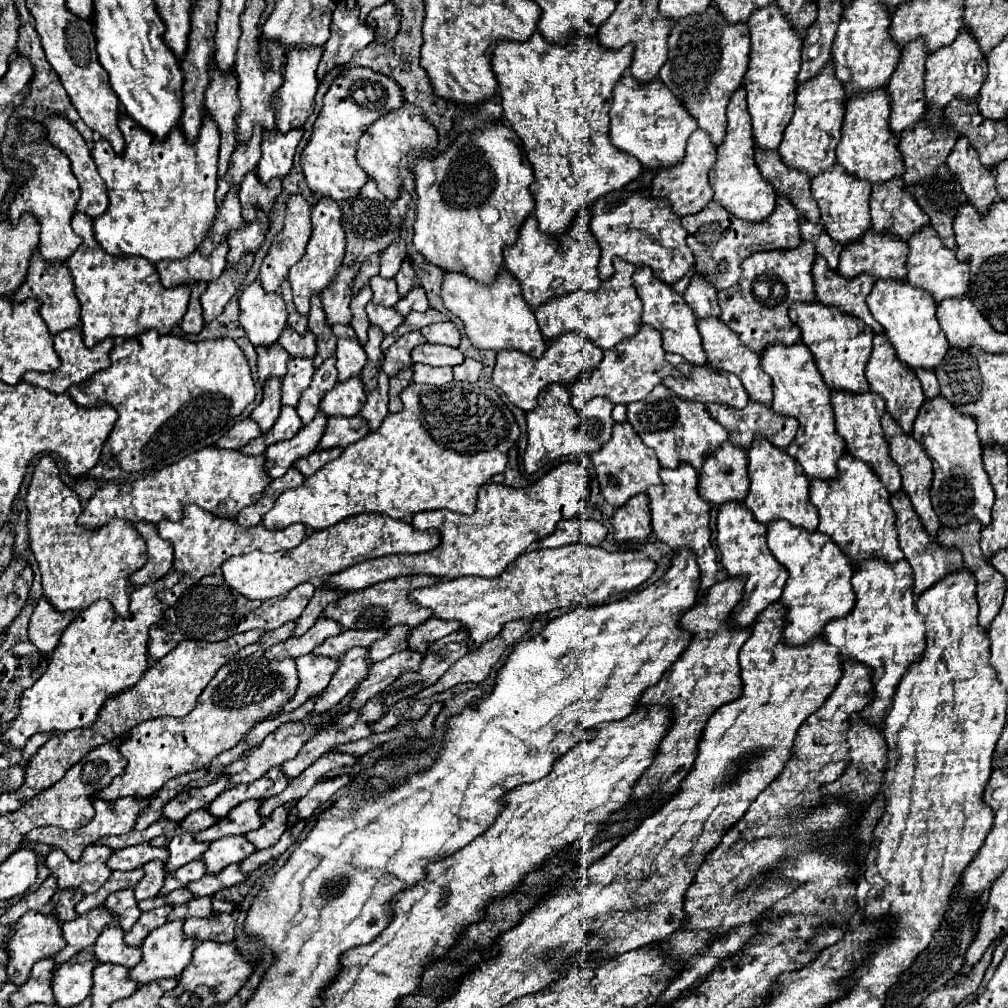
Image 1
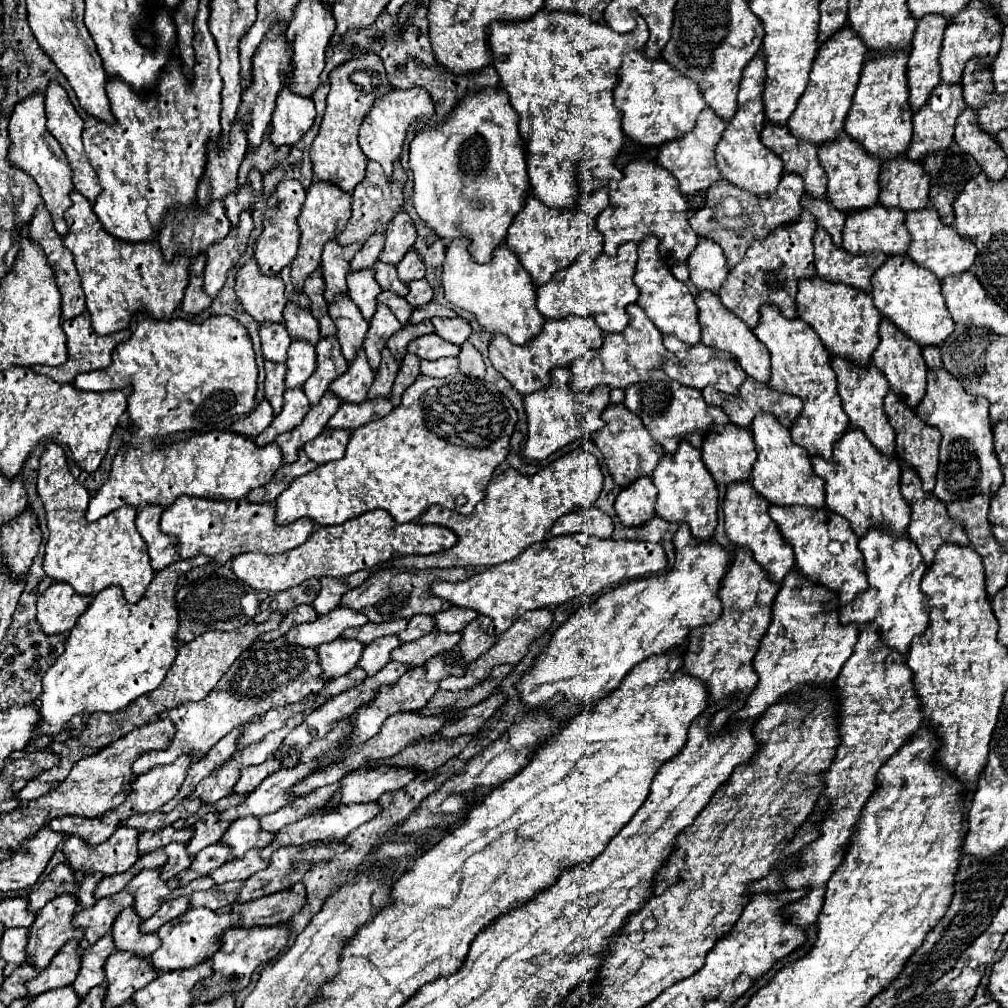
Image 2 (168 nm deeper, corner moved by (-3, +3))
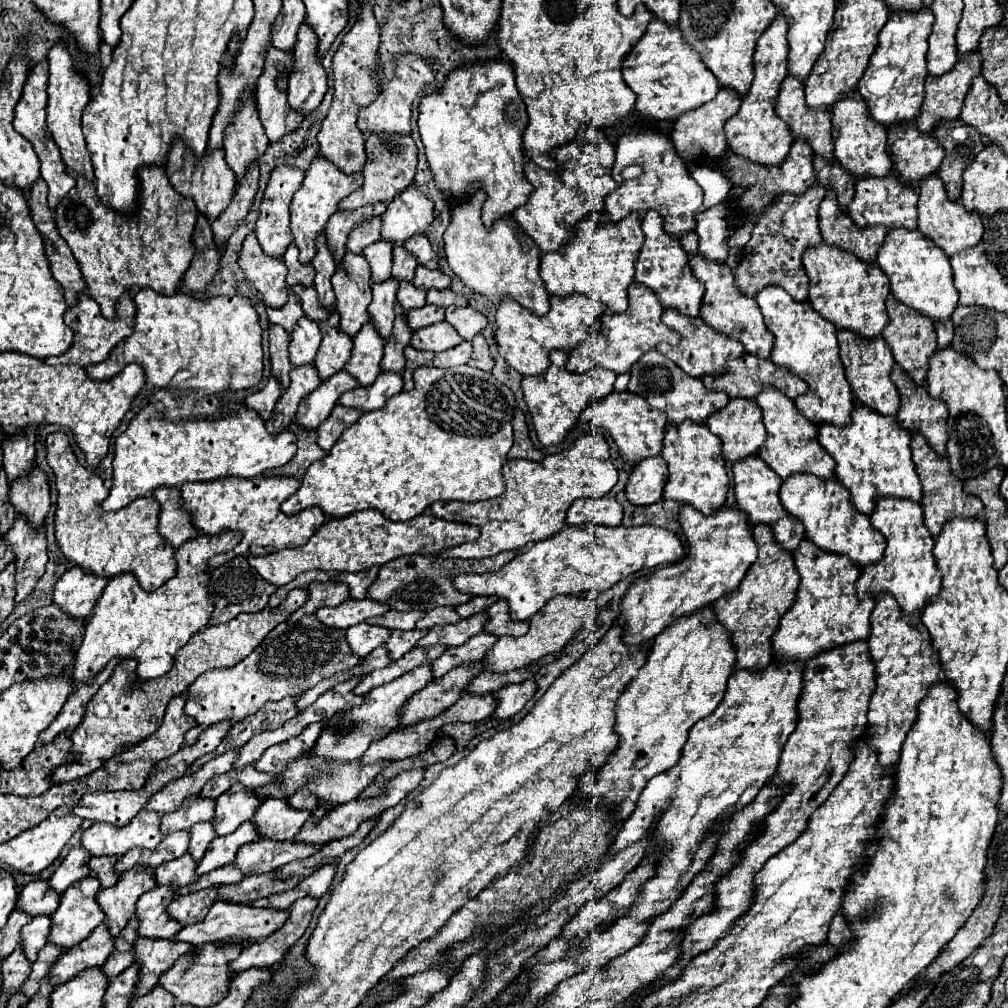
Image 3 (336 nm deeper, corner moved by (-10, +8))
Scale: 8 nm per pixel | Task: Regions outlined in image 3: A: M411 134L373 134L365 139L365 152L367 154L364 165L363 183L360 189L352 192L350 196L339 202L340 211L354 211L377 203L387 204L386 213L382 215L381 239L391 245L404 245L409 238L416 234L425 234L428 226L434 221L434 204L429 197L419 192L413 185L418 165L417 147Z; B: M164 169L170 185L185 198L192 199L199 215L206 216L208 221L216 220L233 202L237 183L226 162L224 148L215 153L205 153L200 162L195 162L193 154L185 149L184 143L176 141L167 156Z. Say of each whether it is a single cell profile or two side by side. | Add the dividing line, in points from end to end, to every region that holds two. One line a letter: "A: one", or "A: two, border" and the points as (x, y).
A: two, border (412, 185), (408, 185), (387, 204)
B: one

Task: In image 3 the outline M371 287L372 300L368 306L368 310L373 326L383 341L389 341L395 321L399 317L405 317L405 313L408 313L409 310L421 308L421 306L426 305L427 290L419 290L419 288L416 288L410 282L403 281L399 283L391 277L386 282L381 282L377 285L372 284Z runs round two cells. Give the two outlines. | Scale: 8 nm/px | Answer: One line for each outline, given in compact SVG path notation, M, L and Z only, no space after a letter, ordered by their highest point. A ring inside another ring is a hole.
M390 279L372 287L372 300L368 306L373 326L383 341L389 341L395 321L405 317L405 310L398 305L396 293L399 282Z
M401 282L396 293L398 305L408 313L409 310L421 308L426 305L427 290L419 290L413 283Z

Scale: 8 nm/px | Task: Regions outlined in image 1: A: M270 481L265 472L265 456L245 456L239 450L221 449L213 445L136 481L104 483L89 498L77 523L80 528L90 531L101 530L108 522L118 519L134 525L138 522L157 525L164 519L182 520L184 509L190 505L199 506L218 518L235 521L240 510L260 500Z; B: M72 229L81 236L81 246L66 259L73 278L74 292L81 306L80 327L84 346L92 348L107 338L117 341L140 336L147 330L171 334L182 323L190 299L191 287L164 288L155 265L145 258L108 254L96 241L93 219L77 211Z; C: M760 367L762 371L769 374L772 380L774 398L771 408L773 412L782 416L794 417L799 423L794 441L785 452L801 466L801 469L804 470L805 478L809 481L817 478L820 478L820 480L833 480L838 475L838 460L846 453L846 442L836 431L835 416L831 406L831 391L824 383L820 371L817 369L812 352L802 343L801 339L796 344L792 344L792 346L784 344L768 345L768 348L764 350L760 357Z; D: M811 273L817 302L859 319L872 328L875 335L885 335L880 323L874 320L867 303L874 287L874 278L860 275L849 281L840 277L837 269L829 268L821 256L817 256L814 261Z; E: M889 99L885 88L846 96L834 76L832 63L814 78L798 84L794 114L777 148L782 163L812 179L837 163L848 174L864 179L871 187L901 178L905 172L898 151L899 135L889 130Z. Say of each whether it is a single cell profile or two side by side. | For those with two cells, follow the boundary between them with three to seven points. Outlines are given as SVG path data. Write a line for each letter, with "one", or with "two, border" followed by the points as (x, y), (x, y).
A: one
B: one
C: one
D: one
E: two, border (846, 97), (840, 139), (834, 148), (837, 162)

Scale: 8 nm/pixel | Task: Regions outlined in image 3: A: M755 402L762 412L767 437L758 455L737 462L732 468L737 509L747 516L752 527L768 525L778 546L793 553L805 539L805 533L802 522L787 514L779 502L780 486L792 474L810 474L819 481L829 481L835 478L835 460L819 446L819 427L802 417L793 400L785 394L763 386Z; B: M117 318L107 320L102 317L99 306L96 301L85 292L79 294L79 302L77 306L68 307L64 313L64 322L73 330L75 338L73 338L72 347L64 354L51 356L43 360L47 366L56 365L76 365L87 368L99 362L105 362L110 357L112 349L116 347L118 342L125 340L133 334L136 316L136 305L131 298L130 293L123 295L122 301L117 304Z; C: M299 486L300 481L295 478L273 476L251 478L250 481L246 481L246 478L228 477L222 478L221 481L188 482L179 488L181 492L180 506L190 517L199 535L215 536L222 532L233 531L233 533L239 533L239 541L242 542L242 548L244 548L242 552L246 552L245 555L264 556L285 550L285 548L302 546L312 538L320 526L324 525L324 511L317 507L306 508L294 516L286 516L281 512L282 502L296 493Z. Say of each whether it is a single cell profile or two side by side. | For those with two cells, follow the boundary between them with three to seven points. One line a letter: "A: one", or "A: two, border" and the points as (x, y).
A: two, border (756, 456), (770, 468), (783, 480)
B: one
C: one

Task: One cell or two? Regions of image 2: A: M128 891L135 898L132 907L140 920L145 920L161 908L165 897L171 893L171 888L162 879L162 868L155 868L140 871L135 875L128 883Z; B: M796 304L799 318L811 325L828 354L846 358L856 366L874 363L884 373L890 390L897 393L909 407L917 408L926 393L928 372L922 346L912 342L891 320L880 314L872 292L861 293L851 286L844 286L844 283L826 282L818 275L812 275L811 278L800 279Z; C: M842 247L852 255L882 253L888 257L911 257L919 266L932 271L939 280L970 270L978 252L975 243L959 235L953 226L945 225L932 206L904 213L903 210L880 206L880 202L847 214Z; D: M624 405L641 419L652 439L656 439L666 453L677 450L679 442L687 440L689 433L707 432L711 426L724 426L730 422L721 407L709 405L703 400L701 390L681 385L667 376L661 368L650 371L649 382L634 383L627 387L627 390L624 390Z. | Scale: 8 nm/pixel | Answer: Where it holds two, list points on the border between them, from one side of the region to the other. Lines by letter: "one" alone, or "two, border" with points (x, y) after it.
A: one
B: two, border (883, 317), (878, 324), (879, 340), (870, 356), (870, 361)
C: two, border (906, 213), (904, 222), (909, 233), (906, 255)
D: one

